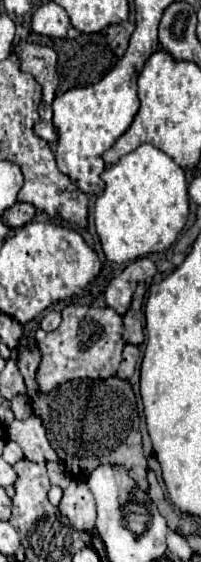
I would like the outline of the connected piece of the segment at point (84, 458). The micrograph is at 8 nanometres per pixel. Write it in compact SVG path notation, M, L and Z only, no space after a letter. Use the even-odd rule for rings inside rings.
M33 344L29 352L21 354L17 366L25 378L27 394L31 398L33 412L39 414L47 428L51 446L63 460L65 470L79 480L87 480L99 464L121 464L129 470L131 478L141 490L149 490L147 460L143 456L143 440L139 432L137 398L133 386L117 376L107 380L75 380L49 394L37 394L35 370L39 362L39 350ZM67 438L67 446L65 446ZM67 448L67 452L65 452Z

